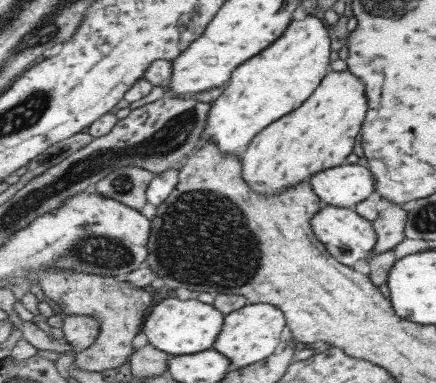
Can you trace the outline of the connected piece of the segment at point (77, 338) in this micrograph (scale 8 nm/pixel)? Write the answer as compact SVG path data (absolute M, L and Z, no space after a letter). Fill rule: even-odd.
M69 315L63 319L63 333L66 341L71 344L76 353L80 353L82 350L88 349L91 345L96 343L101 332L101 323L97 318L93 318L91 315Z

